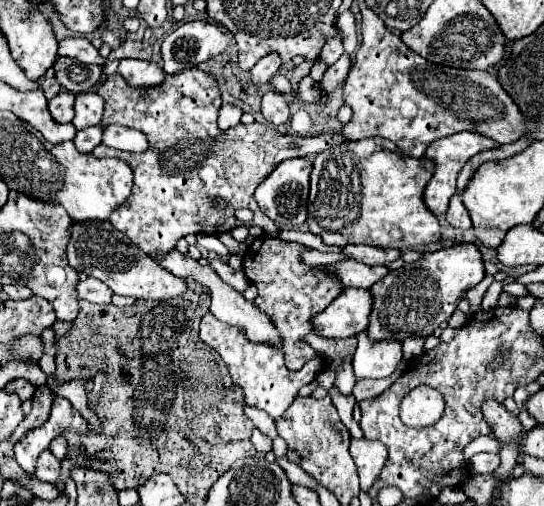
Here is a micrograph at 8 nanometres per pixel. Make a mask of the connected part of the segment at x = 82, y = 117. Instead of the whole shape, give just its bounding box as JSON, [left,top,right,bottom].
[73,92,103,130]

